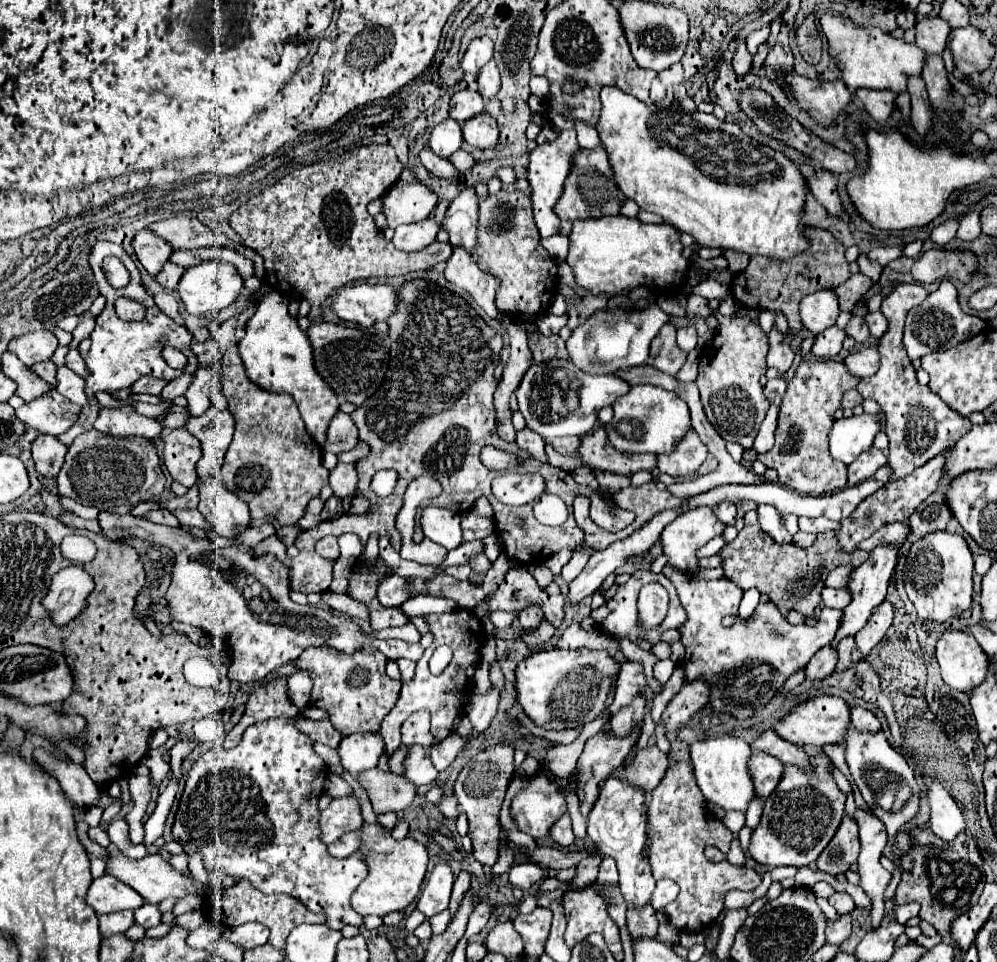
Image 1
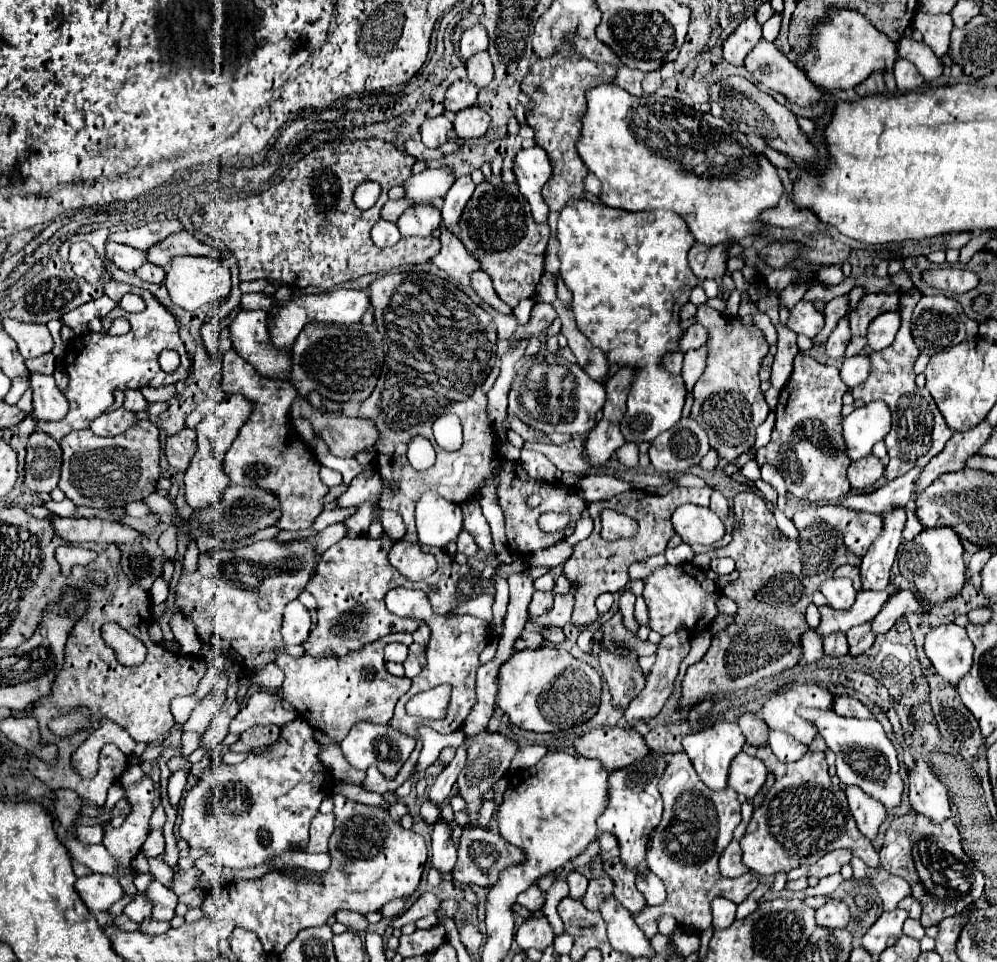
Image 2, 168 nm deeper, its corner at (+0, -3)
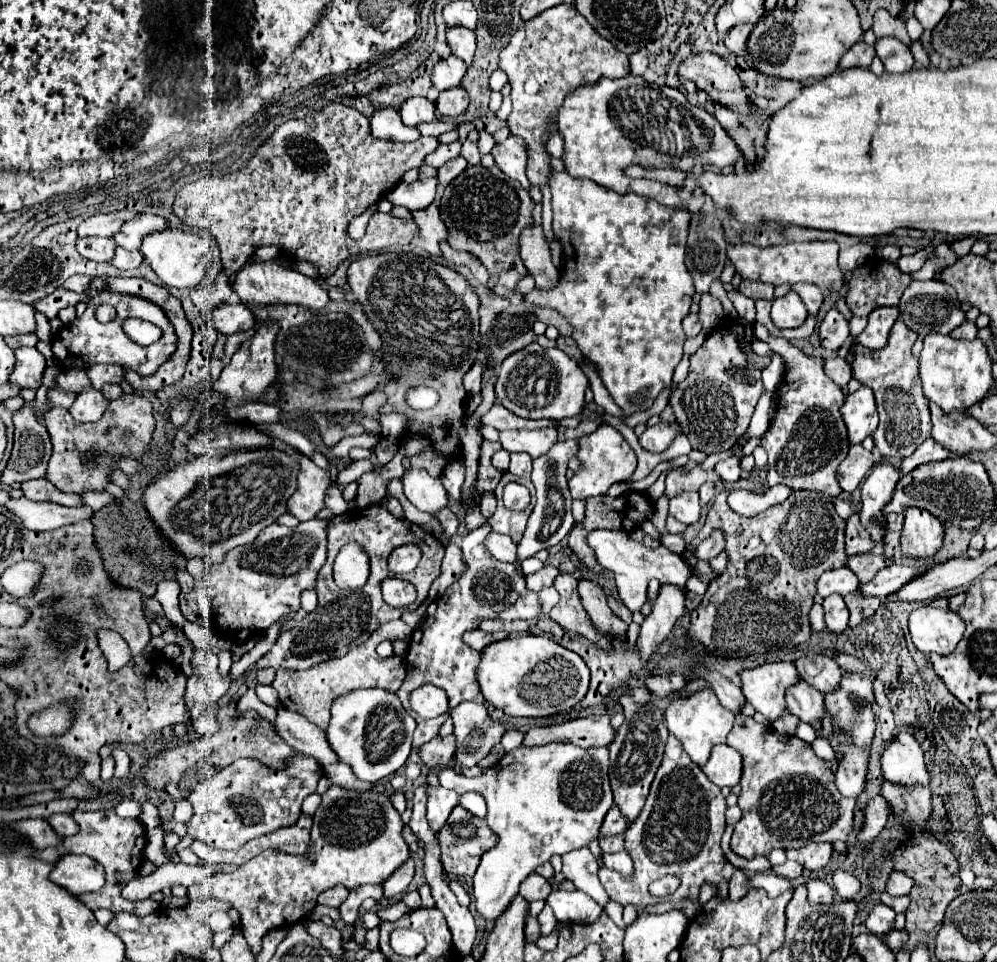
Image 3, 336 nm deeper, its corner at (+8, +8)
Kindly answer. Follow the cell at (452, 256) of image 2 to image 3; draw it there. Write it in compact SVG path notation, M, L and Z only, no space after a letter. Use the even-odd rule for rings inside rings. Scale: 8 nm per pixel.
M430 204L426 210L418 210L412 214L414 214L414 222L420 228L420 236L414 238L414 246L430 252L432 256L442 258L440 244L448 240L448 228L440 218L438 206Z

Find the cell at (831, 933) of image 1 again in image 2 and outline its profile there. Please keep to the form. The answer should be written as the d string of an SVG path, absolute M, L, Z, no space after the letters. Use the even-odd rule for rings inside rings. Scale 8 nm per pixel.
M830 899L828 903L824 903L822 907L816 909L816 923L828 929L838 929L838 927L846 927L850 921L850 913L848 913L848 905L844 901L834 901Z

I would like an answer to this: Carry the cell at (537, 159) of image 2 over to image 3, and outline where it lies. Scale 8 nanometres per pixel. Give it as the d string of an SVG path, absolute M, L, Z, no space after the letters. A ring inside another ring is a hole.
M510 136L506 142L496 144L492 148L492 156L496 166L510 178L518 180L522 188L530 190L530 182L526 178L526 164L528 164L528 148L520 136Z

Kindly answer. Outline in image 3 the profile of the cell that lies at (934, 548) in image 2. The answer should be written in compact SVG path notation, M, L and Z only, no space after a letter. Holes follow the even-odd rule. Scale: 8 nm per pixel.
M906 510L900 548L904 556L916 560L934 558L944 544L944 524L926 510Z

